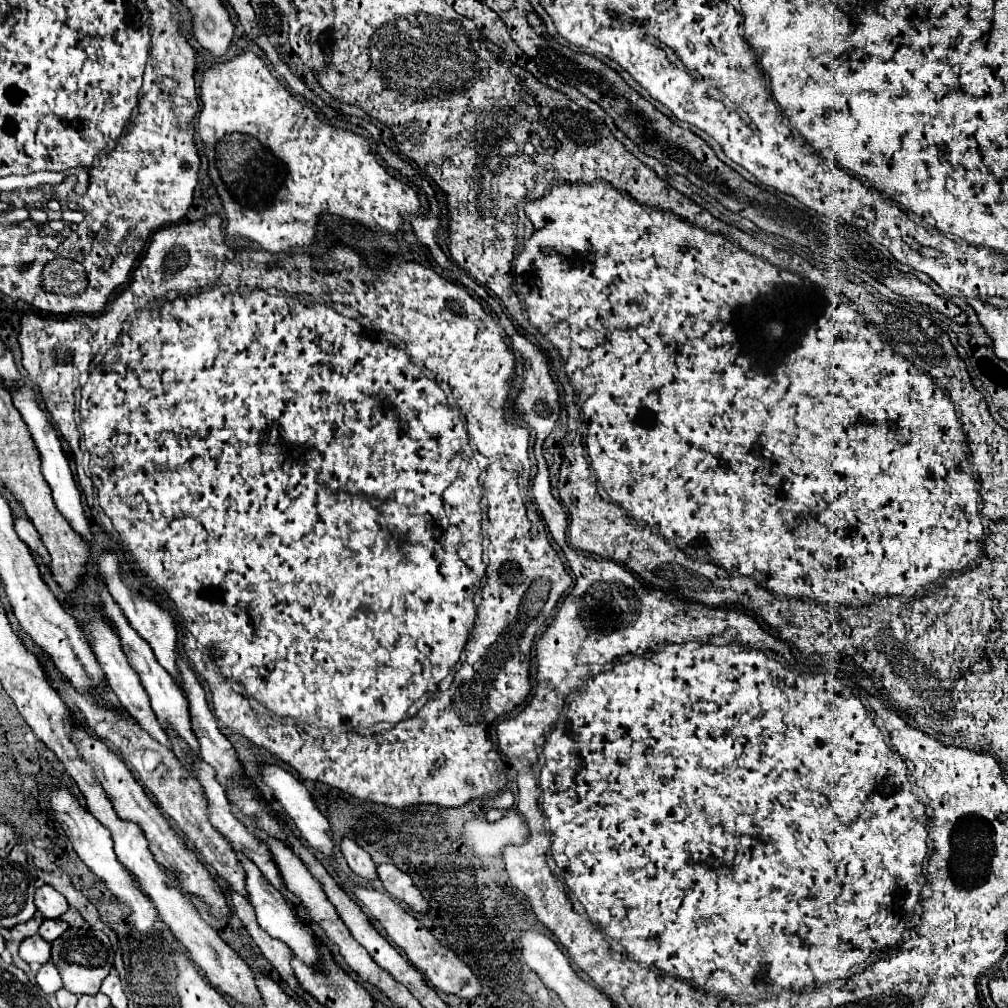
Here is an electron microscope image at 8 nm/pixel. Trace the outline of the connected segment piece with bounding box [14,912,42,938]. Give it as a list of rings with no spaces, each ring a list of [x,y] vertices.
[[[34,914],[34,918],[30,918],[28,922],[22,922],[22,924],[18,924],[16,928],[14,928],[14,934],[16,936],[20,936],[20,938],[28,938],[28,936],[34,936],[36,932],[38,932],[38,928],[40,928],[40,924],[42,924],[42,914]]]

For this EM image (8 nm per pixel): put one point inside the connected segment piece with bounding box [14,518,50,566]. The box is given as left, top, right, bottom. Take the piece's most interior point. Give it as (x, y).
(26, 532)

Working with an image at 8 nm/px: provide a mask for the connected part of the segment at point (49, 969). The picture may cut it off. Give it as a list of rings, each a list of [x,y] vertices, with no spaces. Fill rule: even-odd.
[[[46,962],[38,974],[36,974],[36,982],[38,986],[46,992],[46,994],[56,994],[62,988],[62,980],[58,974],[58,968],[52,962]]]

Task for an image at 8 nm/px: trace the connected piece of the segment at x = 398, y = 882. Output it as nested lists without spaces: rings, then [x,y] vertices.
[[[380,864],[378,866],[378,876],[380,876],[380,882],[386,888],[386,892],[390,896],[406,902],[414,912],[426,914],[426,910],[430,910],[426,898],[422,898],[420,890],[412,884],[412,878],[406,872],[398,870],[392,864]]]

